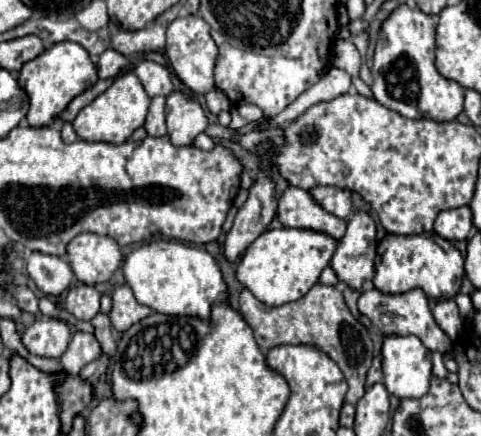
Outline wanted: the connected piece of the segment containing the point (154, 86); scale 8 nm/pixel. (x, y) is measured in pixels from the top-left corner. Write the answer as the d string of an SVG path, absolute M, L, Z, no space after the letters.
M144 59L134 67L134 75L140 79L142 87L146 89L146 93L150 97L156 97L156 95L166 97L166 95L170 95L174 91L170 71L166 67L162 67L160 63Z

